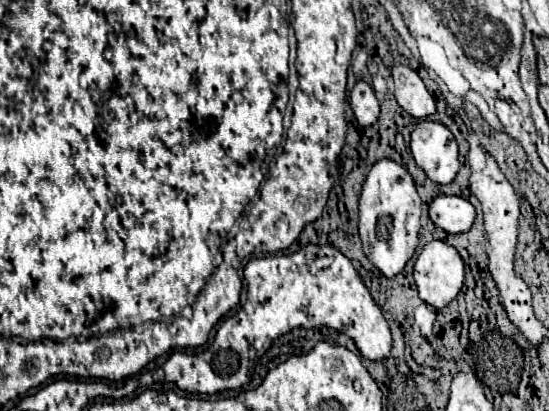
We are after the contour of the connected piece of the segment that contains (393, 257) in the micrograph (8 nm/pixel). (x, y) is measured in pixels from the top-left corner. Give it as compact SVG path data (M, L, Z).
M380 159L370 169L362 185L358 227L366 257L382 271L382 275L398 275L406 261L414 255L420 231L420 207L422 203L414 185L414 177L404 165L392 159Z

